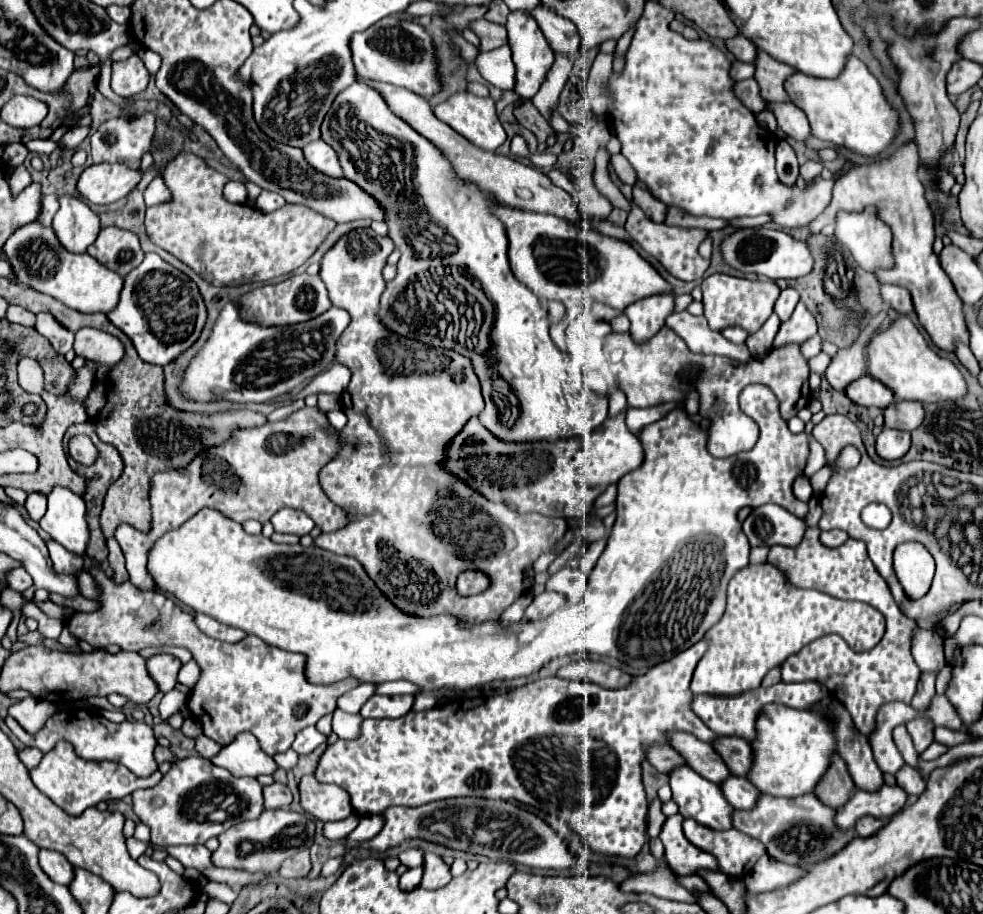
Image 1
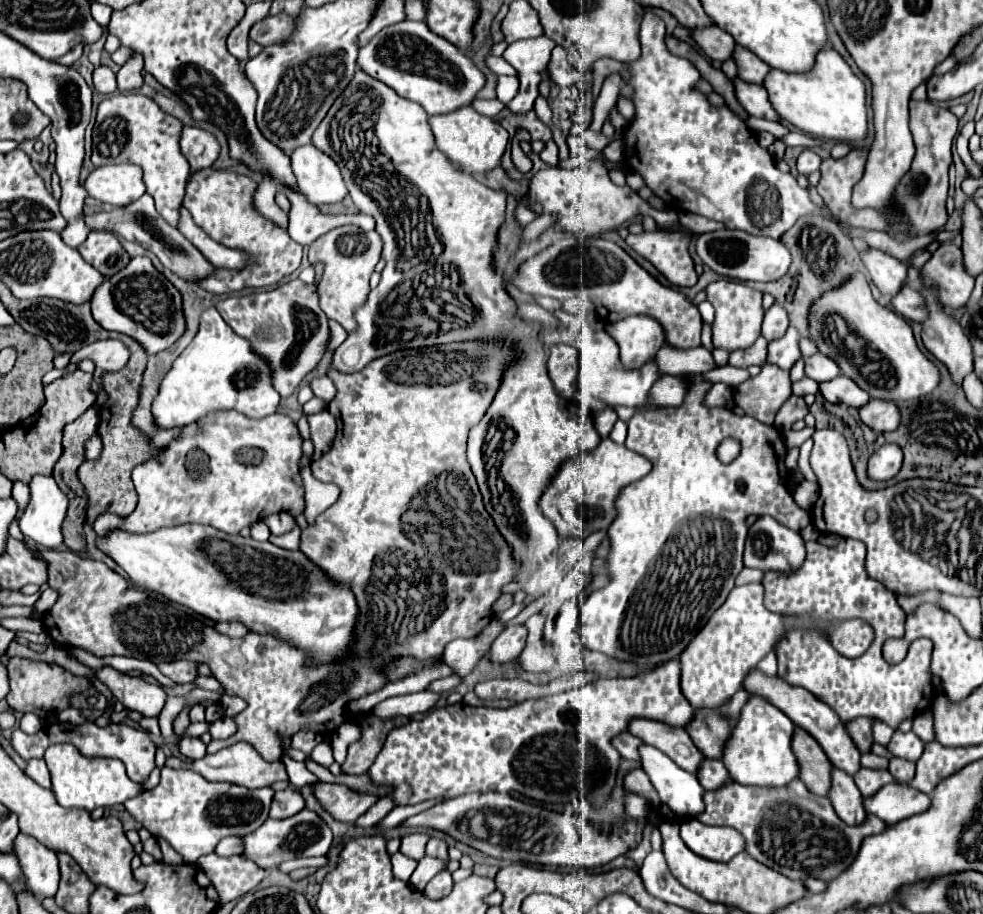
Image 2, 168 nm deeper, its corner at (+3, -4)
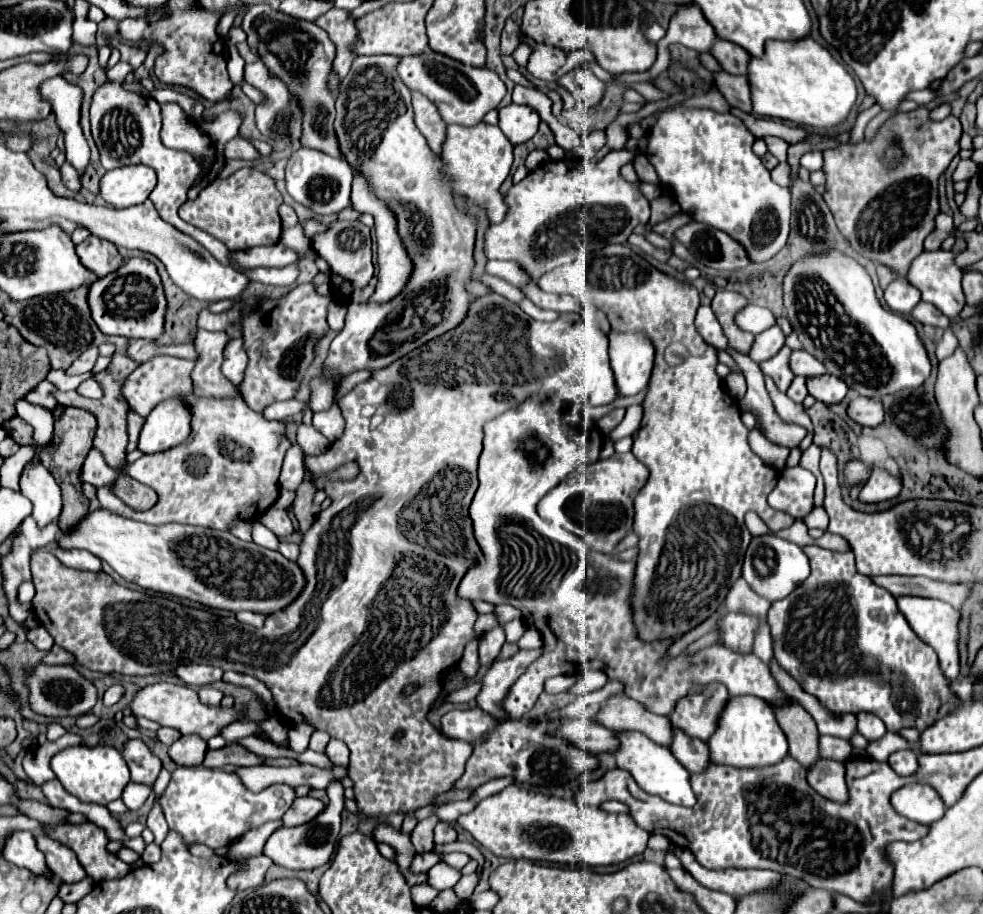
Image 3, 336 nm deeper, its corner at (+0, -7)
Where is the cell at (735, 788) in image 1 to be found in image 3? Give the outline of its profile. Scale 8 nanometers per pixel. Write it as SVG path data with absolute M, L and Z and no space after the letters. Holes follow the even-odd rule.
M674 730L674 742L670 750L690 774L702 774L708 770L710 750L704 742L694 740L680 730Z

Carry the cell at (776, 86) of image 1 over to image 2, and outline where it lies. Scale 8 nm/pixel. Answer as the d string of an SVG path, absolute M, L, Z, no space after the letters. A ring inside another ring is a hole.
M735 45L731 59L737 63L737 75L739 75L743 81L763 83L765 73L769 73L769 65L763 63L763 61L761 61L757 55L753 55L749 49L743 49L741 45Z

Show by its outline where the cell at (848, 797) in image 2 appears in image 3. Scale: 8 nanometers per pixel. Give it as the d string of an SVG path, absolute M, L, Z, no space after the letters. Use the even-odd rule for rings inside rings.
M818 760L808 770L808 784L824 798L846 804L848 802L848 788L846 788L846 772L844 762L834 760Z

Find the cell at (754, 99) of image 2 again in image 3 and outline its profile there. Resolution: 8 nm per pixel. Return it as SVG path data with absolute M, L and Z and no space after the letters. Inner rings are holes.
M718 72L714 74L714 80L730 106L740 108L742 112L752 112L752 94L746 76L732 76L728 72Z

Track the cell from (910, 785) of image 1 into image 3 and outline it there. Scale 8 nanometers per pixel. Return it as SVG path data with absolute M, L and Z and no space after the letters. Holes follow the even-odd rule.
M900 750L888 758L888 764L892 766L892 770L896 770L896 774L912 776L912 772L916 772L916 768L918 768L918 756L916 756L916 752Z

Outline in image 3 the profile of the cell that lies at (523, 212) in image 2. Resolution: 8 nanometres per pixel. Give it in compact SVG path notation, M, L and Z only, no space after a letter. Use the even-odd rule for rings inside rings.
M480 122L472 128L450 124L442 144L442 156L446 160L446 174L452 180L452 190L458 196L466 196L478 206L488 210L492 224L500 224L508 214L508 206L500 196L500 184L508 178L512 166L512 142L504 136L498 126Z

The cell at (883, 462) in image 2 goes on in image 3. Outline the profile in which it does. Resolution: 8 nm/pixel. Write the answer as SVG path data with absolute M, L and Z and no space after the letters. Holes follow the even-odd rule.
M876 468L876 470L872 470L872 474L858 498L862 502L882 502L882 500L896 498L900 494L900 488L902 488L900 476L894 476L884 468Z

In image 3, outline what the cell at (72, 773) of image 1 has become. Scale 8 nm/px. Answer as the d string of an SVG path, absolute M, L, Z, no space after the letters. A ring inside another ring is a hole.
M70 746L62 752L58 752L50 760L50 766L66 792L70 792L72 796L76 796L88 804L108 806L112 800L118 800L122 796L126 784L130 782L128 766L126 766L122 754L110 746L94 746L94 748Z

